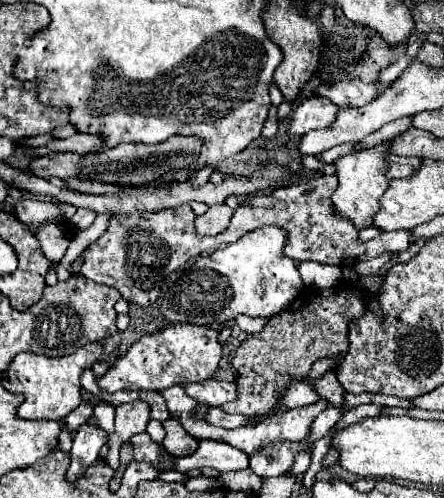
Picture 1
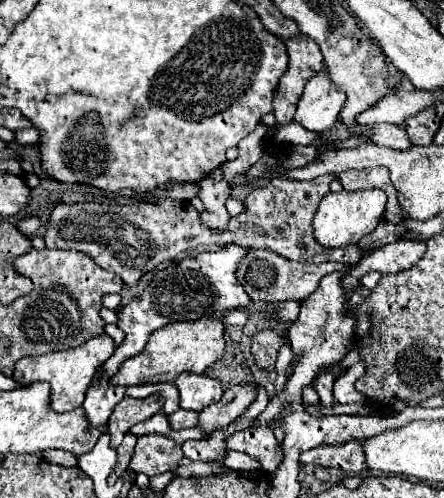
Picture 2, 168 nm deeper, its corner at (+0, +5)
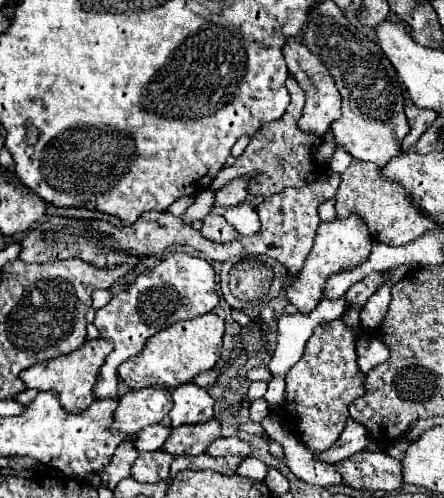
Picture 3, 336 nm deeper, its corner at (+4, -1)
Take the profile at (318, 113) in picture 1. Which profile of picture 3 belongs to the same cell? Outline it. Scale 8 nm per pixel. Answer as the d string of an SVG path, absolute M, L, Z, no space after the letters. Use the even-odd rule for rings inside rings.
M287 40L285 48L283 48L283 56L287 62L287 70L289 76L293 76L297 80L297 84L303 88L307 102L303 108L303 116L299 120L299 128L305 132L315 132L315 134L325 134L331 126L331 122L335 122L341 116L341 94L329 74L329 70L319 62L319 58L315 58L309 48L297 40Z

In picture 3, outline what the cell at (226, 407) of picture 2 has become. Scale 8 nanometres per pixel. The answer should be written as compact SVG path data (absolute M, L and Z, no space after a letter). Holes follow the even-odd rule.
M217 420L205 422L203 426L179 426L171 428L169 438L163 444L163 452L171 456L199 456L211 444L211 440L221 436L221 428Z

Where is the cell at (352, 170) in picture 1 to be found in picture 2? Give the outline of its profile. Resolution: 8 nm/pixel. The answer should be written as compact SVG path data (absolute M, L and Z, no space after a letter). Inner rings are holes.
M379 188L329 192L319 202L319 210L317 210L315 220L313 220L315 238L325 248L337 248L337 246L347 246L347 244L359 242L365 234L369 234L369 232L373 232L377 228L377 222L383 218L385 204L387 204L387 196Z

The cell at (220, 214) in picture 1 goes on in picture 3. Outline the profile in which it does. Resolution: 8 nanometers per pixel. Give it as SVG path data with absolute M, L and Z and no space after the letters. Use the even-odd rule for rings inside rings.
M207 214L203 218L201 232L211 242L233 242L233 240L239 240L239 232L219 214Z

